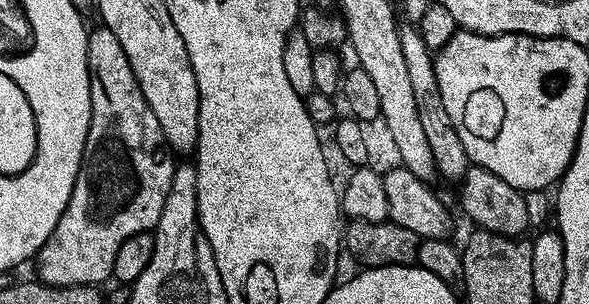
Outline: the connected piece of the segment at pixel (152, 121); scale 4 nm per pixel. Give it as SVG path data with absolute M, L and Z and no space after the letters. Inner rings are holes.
M111 78L103 80L103 84L109 84L111 90L117 86L115 102L109 102L111 108L107 110L91 108L91 116L97 116L97 124L91 124L93 136L87 137L73 196L53 236L37 255L37 278L47 286L102 287L103 282L110 283L121 244L138 234L154 231L161 212L165 212L169 188L173 188L177 158L167 145L157 115L149 108L149 100L145 100L145 92L125 90L121 98L119 86L133 88L131 82L121 80L117 84L117 80ZM95 142L99 142L99 154L95 154Z

